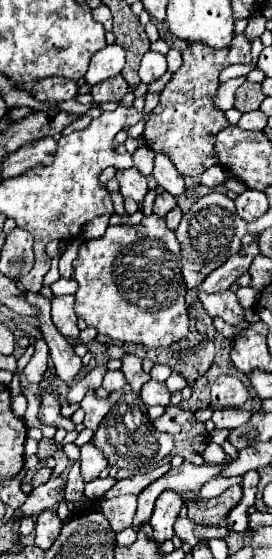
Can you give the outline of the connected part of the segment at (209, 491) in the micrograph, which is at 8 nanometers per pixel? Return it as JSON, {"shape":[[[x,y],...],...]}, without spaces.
{"shape":[[[222,476],[215,477],[208,481],[197,493],[186,493],[181,494],[184,501],[188,502],[190,500],[206,500],[219,496],[226,489],[232,485],[240,485],[243,481],[242,476],[235,476],[225,478]]]}

